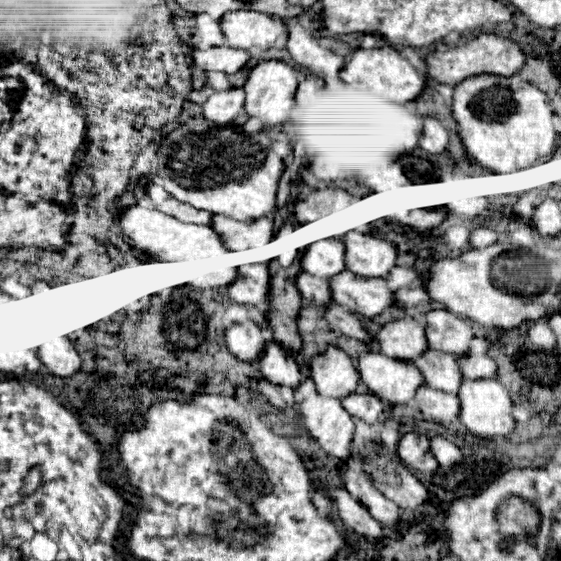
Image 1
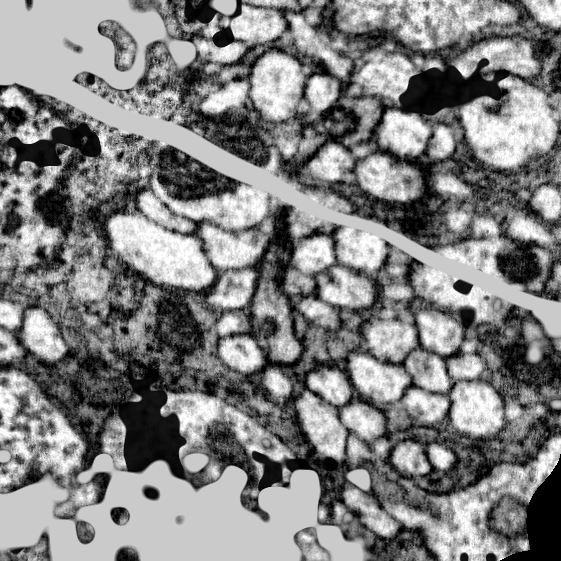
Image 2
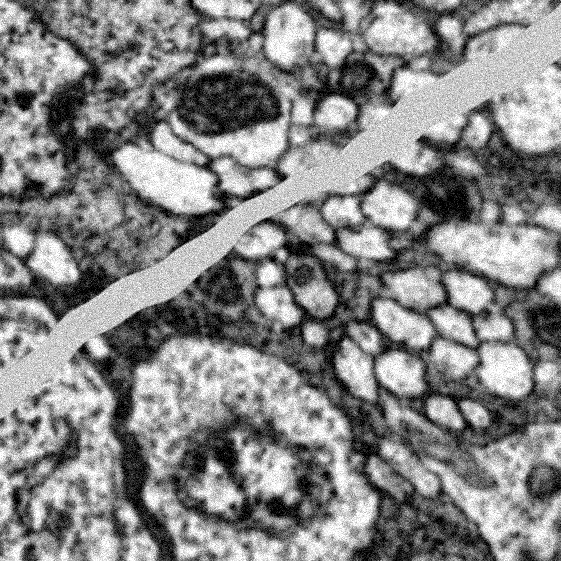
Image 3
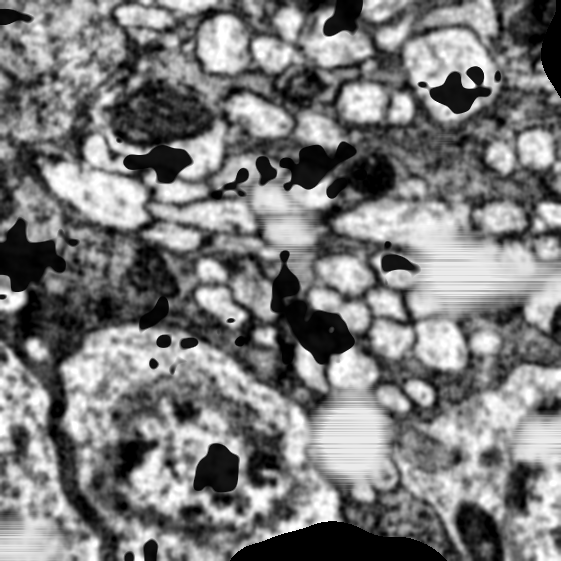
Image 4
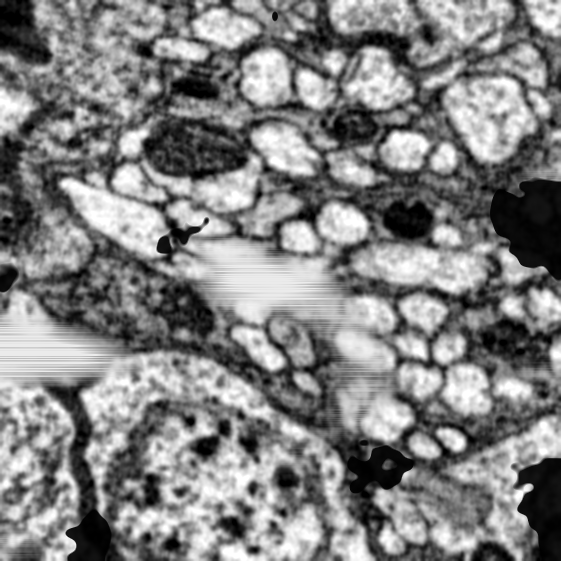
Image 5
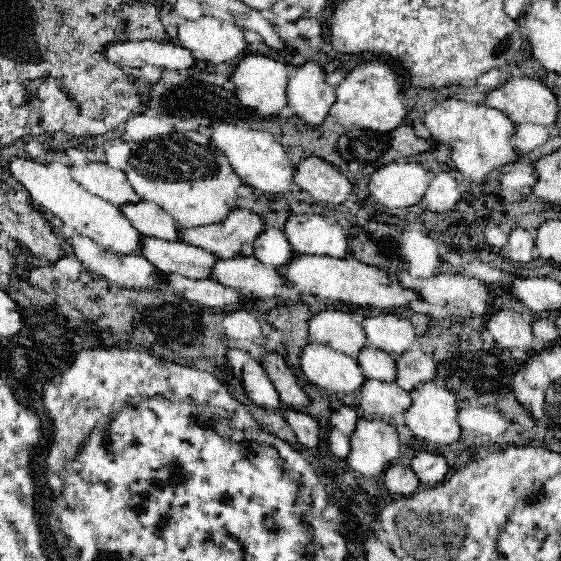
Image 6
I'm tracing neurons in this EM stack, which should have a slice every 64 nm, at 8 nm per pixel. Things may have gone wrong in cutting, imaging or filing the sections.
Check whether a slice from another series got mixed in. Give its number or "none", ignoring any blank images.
none

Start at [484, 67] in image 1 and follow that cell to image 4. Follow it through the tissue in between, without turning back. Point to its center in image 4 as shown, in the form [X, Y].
[478, 11]

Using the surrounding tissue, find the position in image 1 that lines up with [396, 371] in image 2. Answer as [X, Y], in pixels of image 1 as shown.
[402, 366]

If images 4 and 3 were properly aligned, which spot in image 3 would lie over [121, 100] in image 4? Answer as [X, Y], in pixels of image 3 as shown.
[186, 85]

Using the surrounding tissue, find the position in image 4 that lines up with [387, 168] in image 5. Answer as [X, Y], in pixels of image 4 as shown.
[347, 123]

